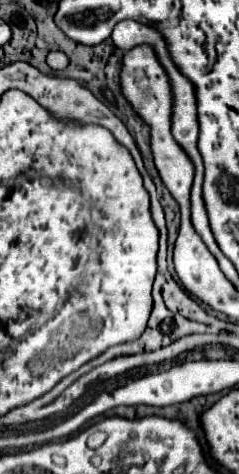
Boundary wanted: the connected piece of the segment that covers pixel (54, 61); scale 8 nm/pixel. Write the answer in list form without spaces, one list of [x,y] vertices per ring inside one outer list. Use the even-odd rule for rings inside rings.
[[[49,52],[47,54],[47,64],[53,68],[53,70],[63,70],[63,68],[67,68],[67,64],[69,64],[69,58],[63,54],[63,52]]]

